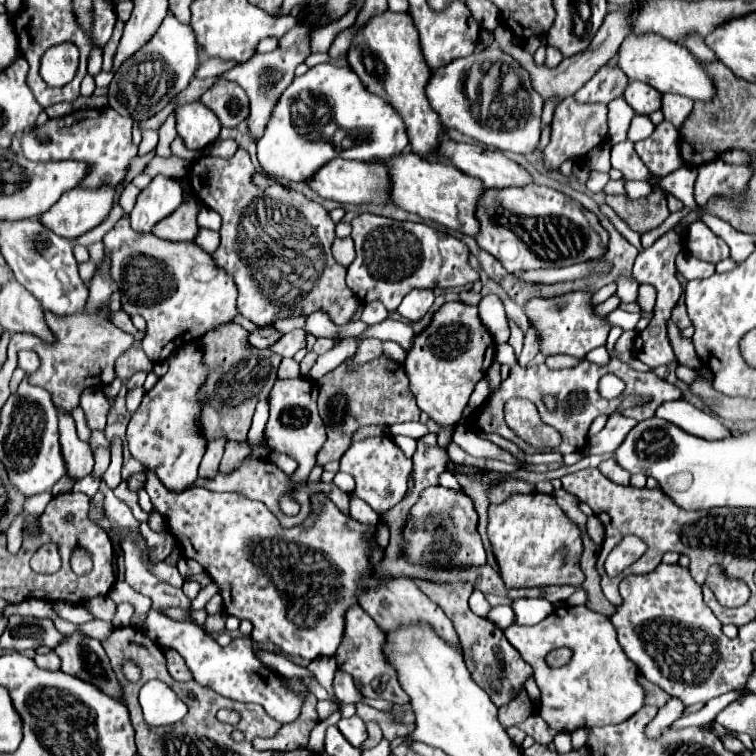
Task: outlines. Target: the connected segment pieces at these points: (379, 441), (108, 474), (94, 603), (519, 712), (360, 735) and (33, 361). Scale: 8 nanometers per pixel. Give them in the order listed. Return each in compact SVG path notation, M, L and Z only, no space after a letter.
M371 437L351 443L349 451L340 459L340 471L355 477L355 495L363 499L377 515L381 515L403 499L407 491L407 477L411 473L411 459L403 455L391 437Z
M115 439L111 443L111 465L103 475L103 481L107 483L109 489L115 489L123 479L121 479L121 441Z
M95 597L95 599L85 601L83 605L85 605L85 609L87 609L87 611L91 611L97 619L107 621L107 623L111 623L111 621L113 621L115 607L117 607L117 605L113 603L113 599L109 599L109 597Z
M521 689L519 695L517 695L511 703L507 703L505 707L499 709L499 723L501 723L505 729L509 729L509 727L513 727L513 725L523 723L523 721L525 721L529 715L533 715L533 713L535 713L535 705L533 705L533 701L529 699L527 691Z
M351 717L351 719L339 719L337 723L337 729L343 733L343 737L357 749L361 749L361 745L365 743L365 739L369 737L367 735L367 727L365 723L361 721L361 717Z
M19 351L19 367L29 375L31 371L39 369L39 357L35 351Z

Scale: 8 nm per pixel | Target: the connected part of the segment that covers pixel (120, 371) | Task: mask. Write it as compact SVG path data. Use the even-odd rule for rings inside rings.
M135 343L129 351L125 351L117 363L115 363L115 371L117 371L117 377L127 383L127 379L137 373L137 371L143 371L143 369L151 369L151 361L145 357L145 353L141 351L141 345Z

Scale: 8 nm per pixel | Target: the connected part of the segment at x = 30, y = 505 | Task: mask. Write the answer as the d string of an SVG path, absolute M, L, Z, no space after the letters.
M41 493L41 495L35 495L35 497L29 497L25 501L25 511L29 515L41 515L41 511L45 509L45 505L51 501L51 493Z

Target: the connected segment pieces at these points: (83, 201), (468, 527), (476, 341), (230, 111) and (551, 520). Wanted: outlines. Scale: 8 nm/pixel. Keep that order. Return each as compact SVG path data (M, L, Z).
M105 185L99 189L73 189L67 191L39 219L45 227L57 231L57 235L77 239L107 219L113 201L115 187Z
M441 485L429 487L421 493L421 499L411 509L411 517L405 529L407 555L413 563L423 565L485 565L487 555L477 533L477 511L467 495L459 495Z
M463 301L445 303L435 313L431 325L415 337L415 347L405 359L405 371L419 409L439 425L457 425L477 381L483 379L493 357L495 341L481 323L477 307L465 305Z
M227 79L217 81L209 91L205 91L201 103L205 103L219 117L221 125L229 129L249 117L249 99L245 91Z
M513 493L507 501L503 501L499 505L489 505L487 537L489 537L497 567L499 567L499 575L507 587L547 587L547 585L575 585L575 587L579 587L585 581L585 575L579 567L579 559L583 553L581 529L577 527L577 523L573 523L561 511L561 507L557 507L553 495Z

